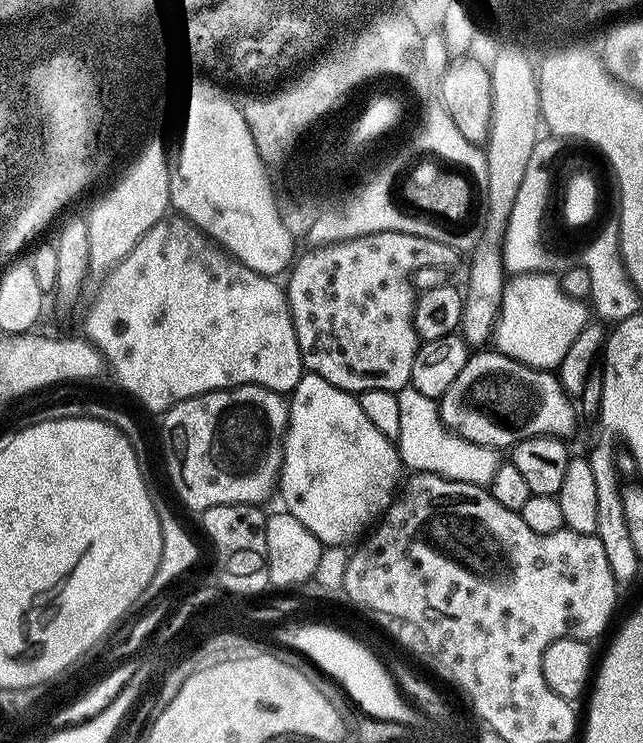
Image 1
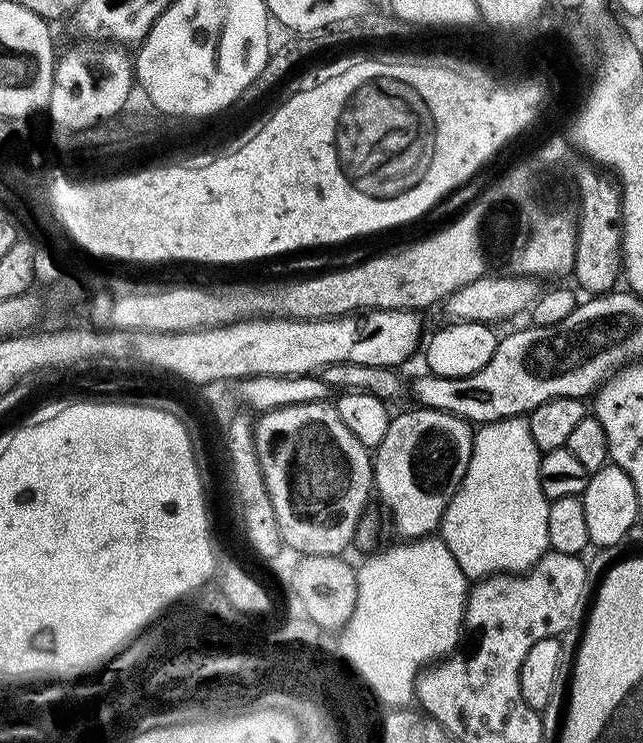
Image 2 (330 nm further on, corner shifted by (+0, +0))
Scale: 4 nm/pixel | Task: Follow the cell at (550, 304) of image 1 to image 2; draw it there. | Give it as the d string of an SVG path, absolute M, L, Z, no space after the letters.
M511 416L493 424L481 424L475 429L474 447L470 454L470 466L466 466L466 474L462 478L458 490L453 494L452 500L446 506L444 517L440 519L438 529L438 536L444 540L454 558L457 559L458 566L462 568L468 578L483 578L497 574L526 572L543 558L545 552L549 551L548 535L546 534L546 514L548 513L550 502L542 494L542 482L540 481L541 455L539 446L534 442L534 434L530 432L530 426L524 416Z

